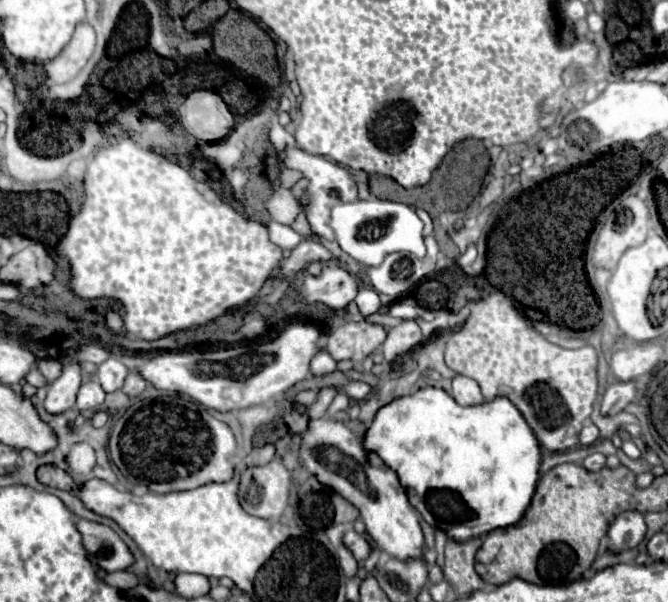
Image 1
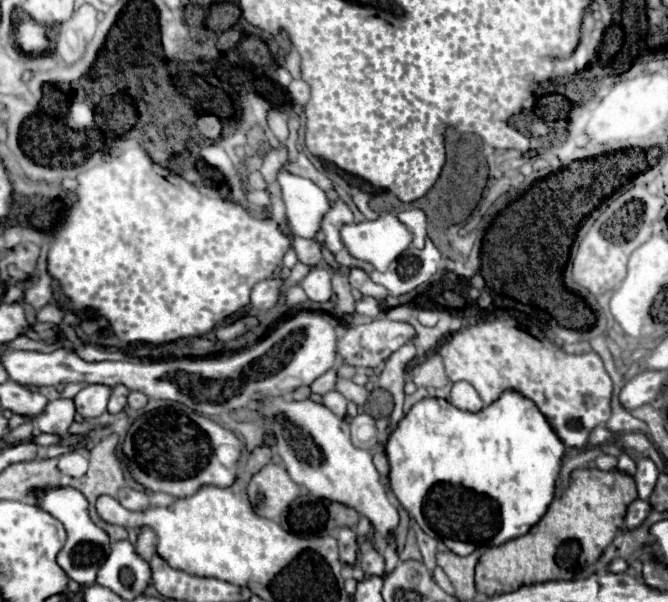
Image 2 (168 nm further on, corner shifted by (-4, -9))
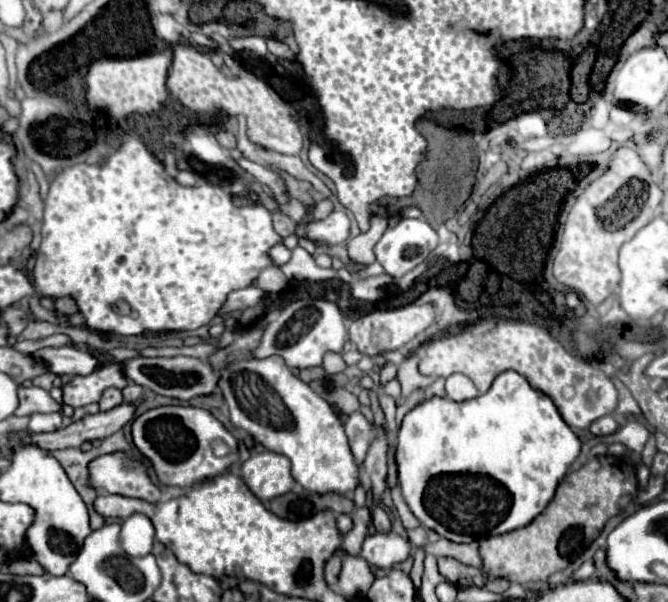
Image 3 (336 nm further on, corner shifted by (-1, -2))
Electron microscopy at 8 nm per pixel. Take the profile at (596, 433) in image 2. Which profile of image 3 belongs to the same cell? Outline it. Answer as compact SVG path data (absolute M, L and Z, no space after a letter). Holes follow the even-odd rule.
M605 415L605 417L591 423L591 433L593 435L611 435L617 427L619 427L619 423L615 421L615 417Z

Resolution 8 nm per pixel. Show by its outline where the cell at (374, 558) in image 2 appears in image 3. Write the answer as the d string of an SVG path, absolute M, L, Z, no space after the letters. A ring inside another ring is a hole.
M377 531L373 535L367 535L361 547L361 557L377 569L391 569L393 565L399 565L411 557L411 553L413 543L395 531Z

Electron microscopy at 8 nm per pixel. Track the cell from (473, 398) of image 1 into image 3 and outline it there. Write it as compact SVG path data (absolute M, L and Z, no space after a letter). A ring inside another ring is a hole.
M463 373L449 375L447 383L445 383L445 391L447 391L447 397L453 401L467 401L467 399L473 399L479 395L473 381Z

